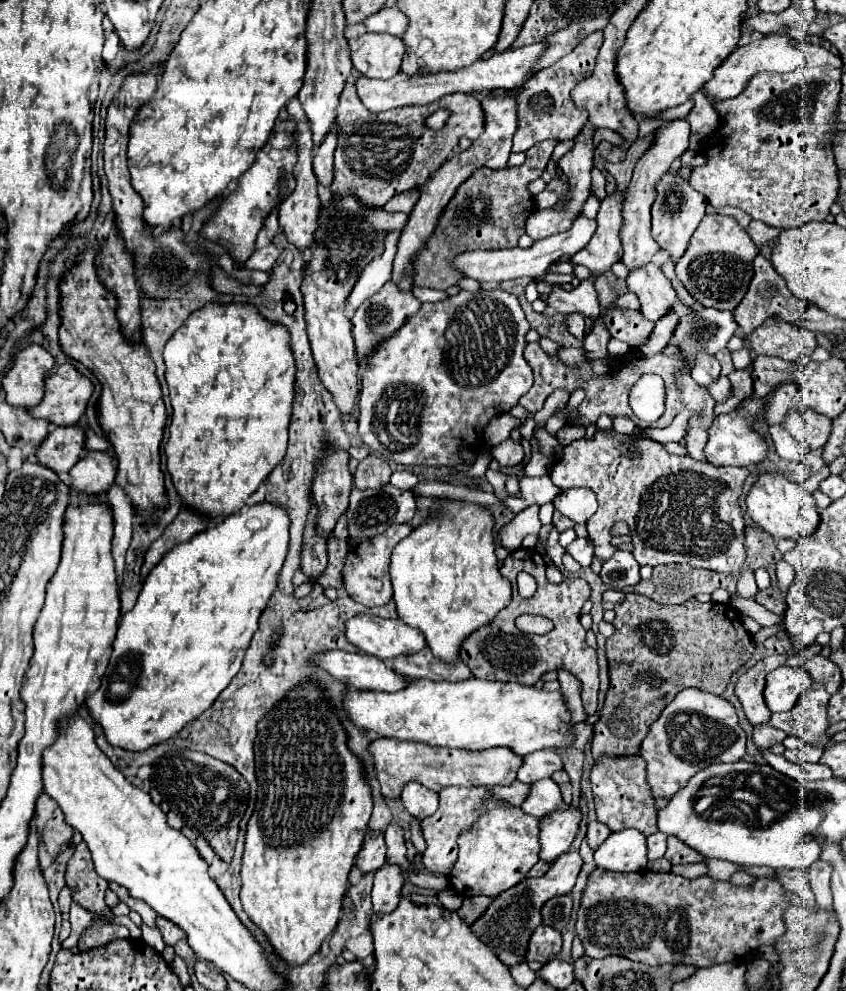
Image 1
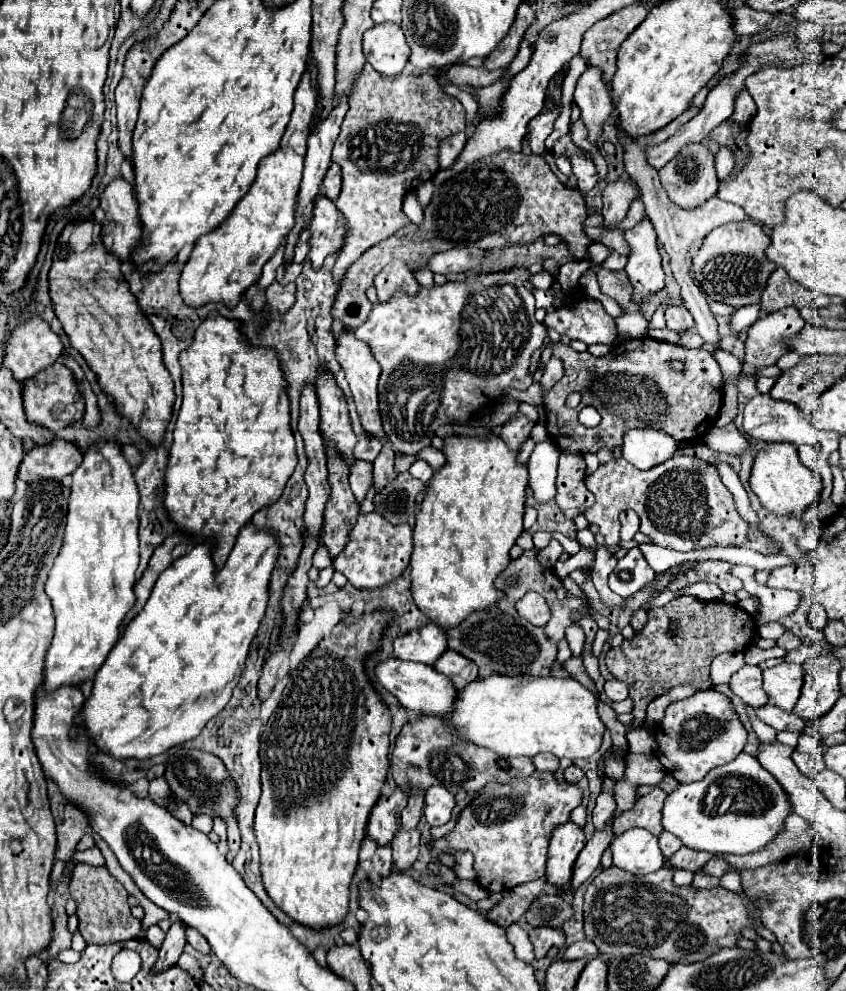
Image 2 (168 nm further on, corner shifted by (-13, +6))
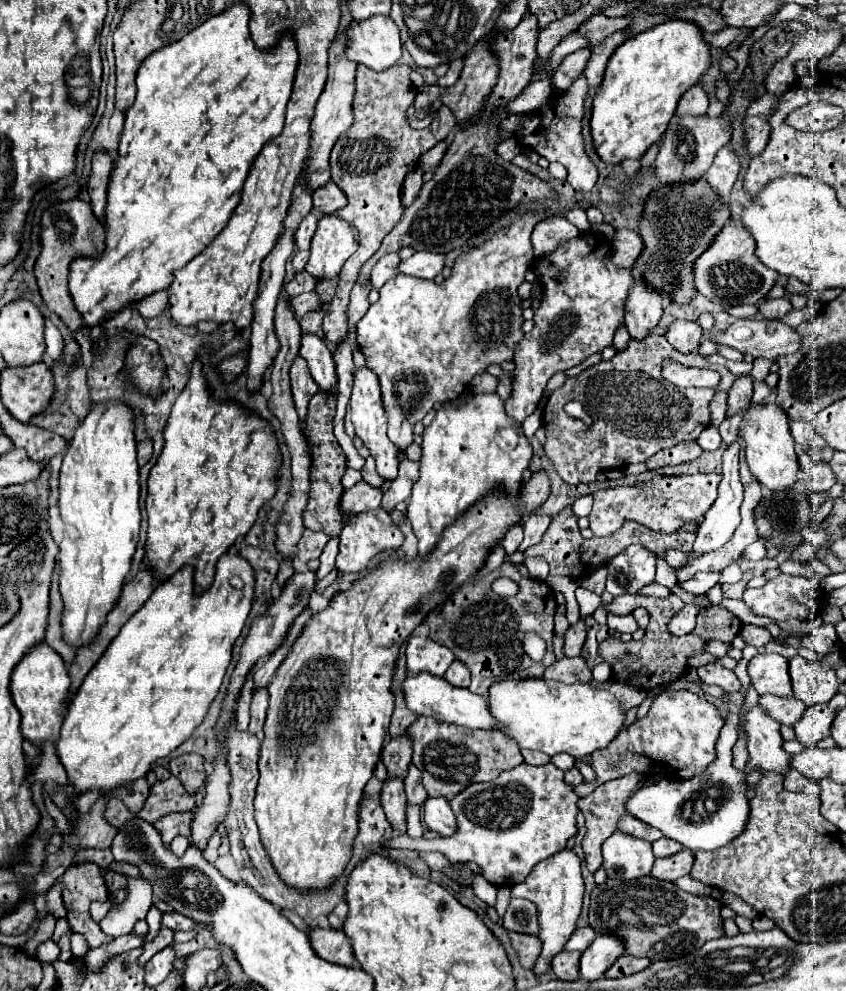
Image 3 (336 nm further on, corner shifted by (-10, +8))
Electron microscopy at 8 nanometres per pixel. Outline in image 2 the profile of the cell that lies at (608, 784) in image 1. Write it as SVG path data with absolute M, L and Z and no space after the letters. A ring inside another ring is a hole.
M652 790L648 796L640 796L632 810L622 812L614 820L614 824L612 824L614 834L622 834L630 828L646 828L650 834L660 836L662 834L660 810L662 810L664 798L666 798L666 792L662 792L662 790Z

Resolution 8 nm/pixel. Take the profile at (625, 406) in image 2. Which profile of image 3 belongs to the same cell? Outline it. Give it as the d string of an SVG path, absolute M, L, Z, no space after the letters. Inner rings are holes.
M665 336L629 340L629 346L619 350L611 360L585 368L581 374L567 378L559 390L551 392L543 410L547 434L547 442L543 444L545 456L567 484L589 484L595 482L595 476L601 470L645 462L655 452L671 448L681 440L697 440L709 426L711 398L715 392L727 392L733 380L735 376L729 374L725 366L711 366L697 354L681 354L665 340ZM663 358L673 358L685 366L717 370L721 382L717 388L679 388L661 376ZM569 400L583 404L585 412L593 418L591 426L563 410ZM601 440L605 446L599 444Z

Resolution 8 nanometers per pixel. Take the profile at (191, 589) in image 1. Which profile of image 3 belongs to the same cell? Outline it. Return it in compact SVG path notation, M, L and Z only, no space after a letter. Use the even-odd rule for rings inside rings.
M229 550L217 562L213 584L201 594L195 592L193 576L195 570L187 564L171 578L157 584L153 596L127 620L71 700L61 726L57 754L77 794L93 788L111 790L135 778L143 778L151 762L167 756L193 734L215 700L233 658L233 644L241 636L253 606L255 570L249 560ZM233 576L243 580L243 588L235 588L229 582Z

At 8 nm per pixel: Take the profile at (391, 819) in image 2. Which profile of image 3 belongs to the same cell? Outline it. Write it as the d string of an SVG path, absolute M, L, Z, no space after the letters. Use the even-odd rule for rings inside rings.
M401 734L399 738L389 740L383 746L381 760L383 760L385 768L387 768L387 776L389 778L401 778L403 780L407 776L407 770L409 770L409 764L411 764L409 738L405 734Z

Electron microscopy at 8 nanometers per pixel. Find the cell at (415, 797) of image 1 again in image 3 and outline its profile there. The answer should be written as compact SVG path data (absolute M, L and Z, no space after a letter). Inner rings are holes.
M427 798L423 802L423 820L429 830L439 832L441 836L451 836L455 832L455 816L447 798Z

